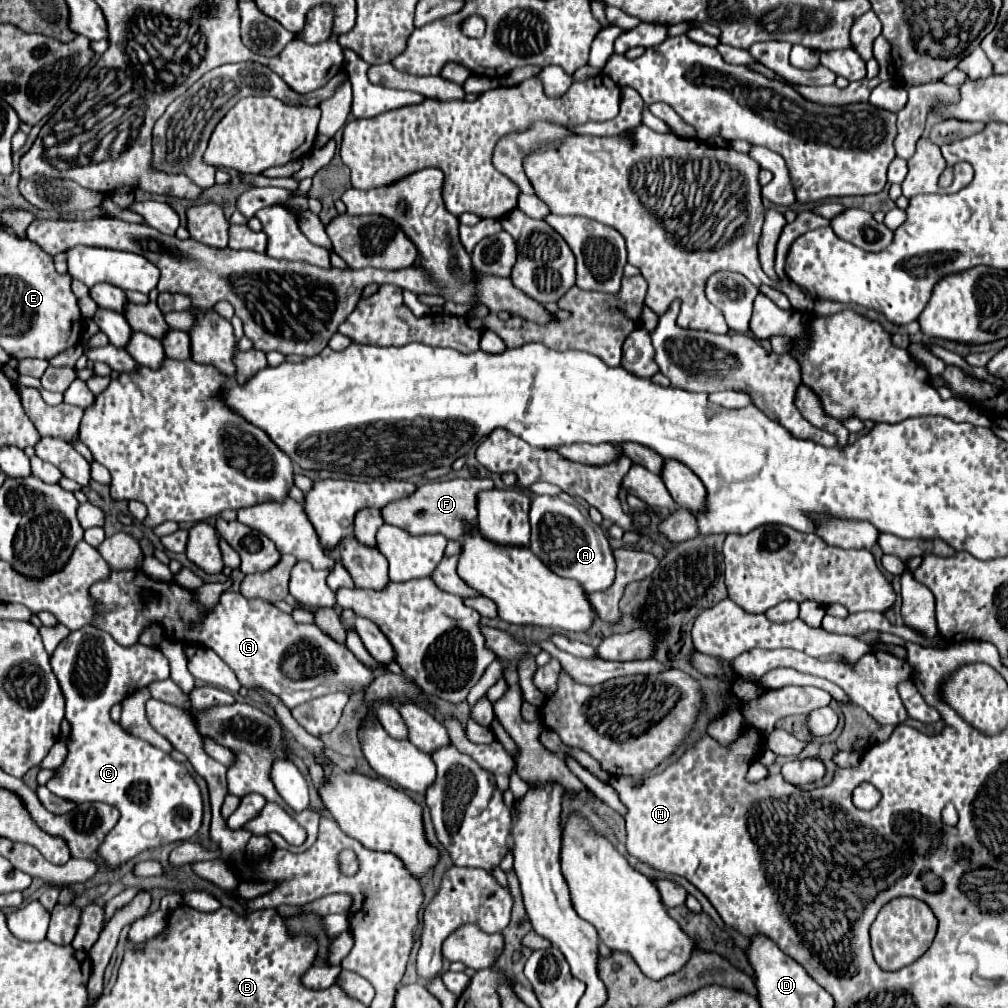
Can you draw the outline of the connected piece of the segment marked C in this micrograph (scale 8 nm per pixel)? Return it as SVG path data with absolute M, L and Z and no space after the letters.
M86 625L82 629L70 631L66 639L62 639L52 653L52 671L56 673L62 693L66 697L66 719L70 721L70 745L68 745L68 757L64 765L58 769L58 775L48 781L48 789L62 797L70 799L74 803L82 801L104 801L120 811L120 821L116 827L104 837L104 841L98 845L98 857L102 857L102 871L118 869L126 861L134 859L138 853L146 849L154 849L166 843L174 841L188 841L202 823L202 797L196 781L188 773L188 769L182 763L176 763L168 753L152 747L150 743L136 739L128 735L124 729L120 729L118 723L110 719L110 707L114 703L120 703L130 693L148 687L154 681L162 681L170 677L170 661L166 655L154 647L154 645L118 645L110 633L96 629L94 625Z

